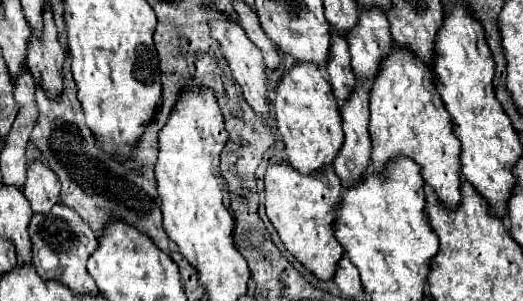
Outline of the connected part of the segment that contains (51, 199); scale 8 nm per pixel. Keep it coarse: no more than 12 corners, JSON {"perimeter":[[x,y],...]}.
{"perimeter":[[40,161],[28,167],[24,195],[34,213],[60,203],[60,183]]}

